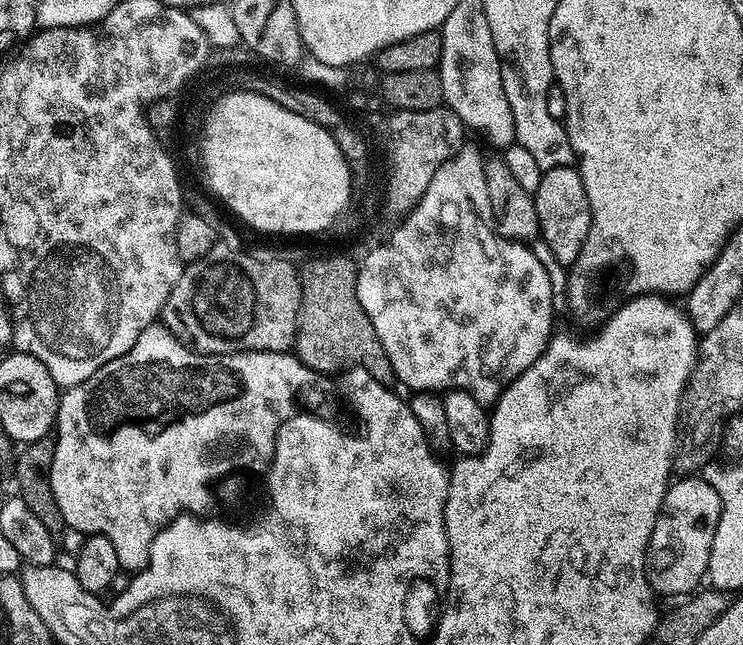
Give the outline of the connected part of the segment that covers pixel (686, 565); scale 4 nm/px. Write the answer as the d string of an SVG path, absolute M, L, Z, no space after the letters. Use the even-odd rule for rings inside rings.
M688 474L680 478L677 484L676 481L669 483L668 493L660 507L660 516L648 543L646 568L648 584L653 593L684 598L695 593L705 583L720 512L718 490L705 478Z

